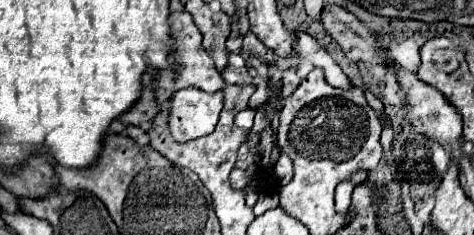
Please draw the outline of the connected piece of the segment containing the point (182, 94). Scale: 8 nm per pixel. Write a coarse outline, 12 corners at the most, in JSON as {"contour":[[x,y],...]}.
{"contour":[[195,87],[169,99],[175,141],[211,133],[221,113],[221,93]]}

